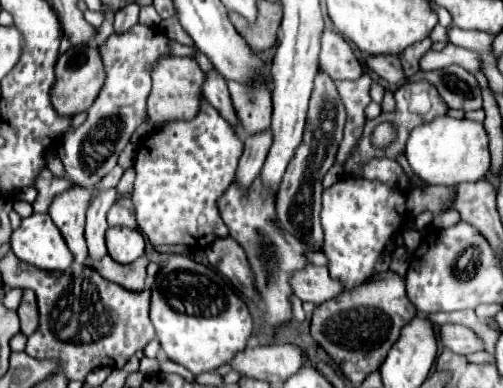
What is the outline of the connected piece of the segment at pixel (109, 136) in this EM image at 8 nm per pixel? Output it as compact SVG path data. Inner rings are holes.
M136 24L122 34L114 32L102 46L98 46L98 52L106 72L104 88L90 106L86 122L64 134L58 148L66 168L66 178L84 188L98 184L116 166L130 136L144 122L146 100L150 96L150 72L164 54L170 54L170 38L156 26Z

